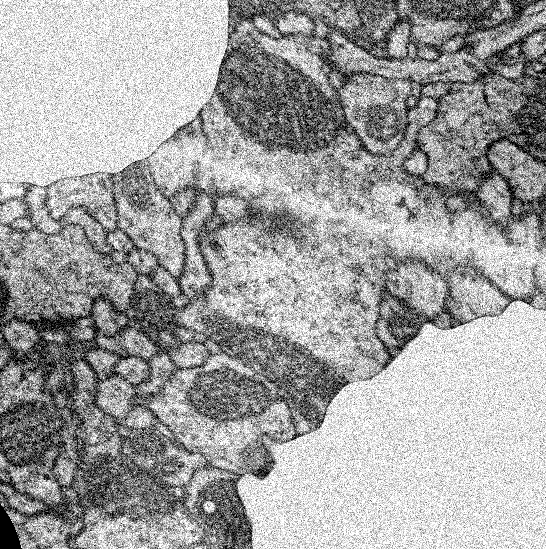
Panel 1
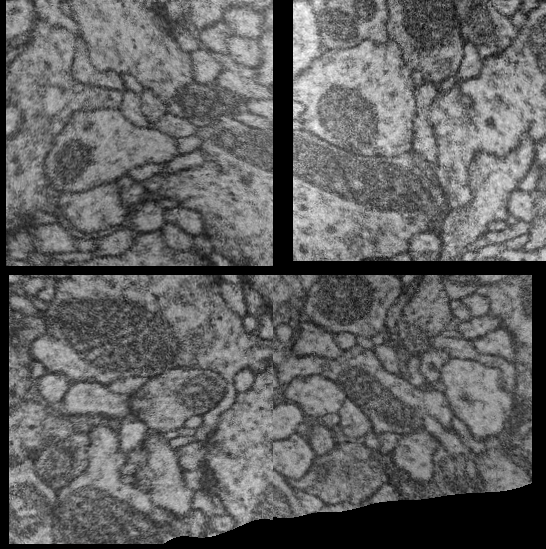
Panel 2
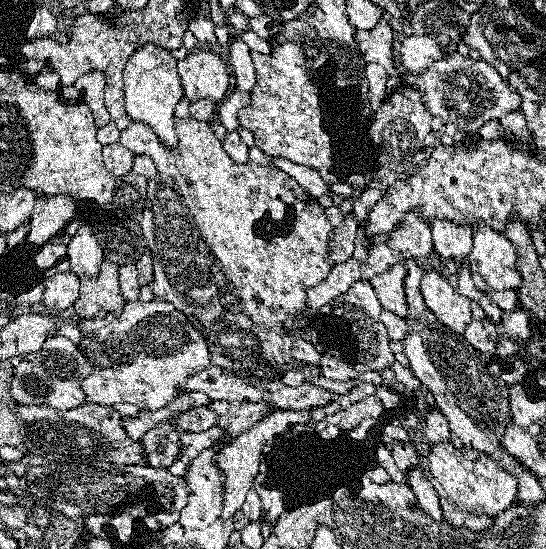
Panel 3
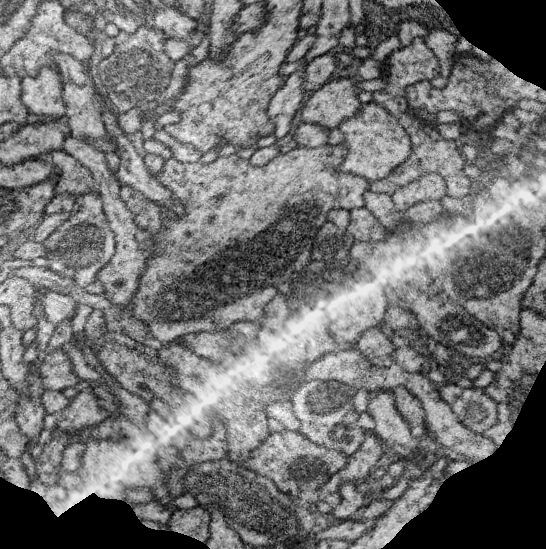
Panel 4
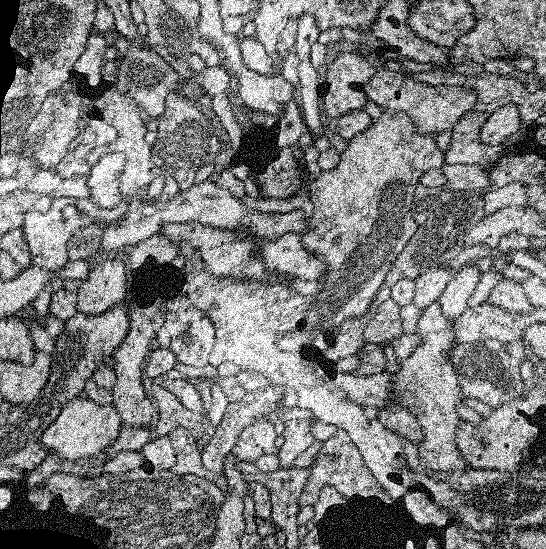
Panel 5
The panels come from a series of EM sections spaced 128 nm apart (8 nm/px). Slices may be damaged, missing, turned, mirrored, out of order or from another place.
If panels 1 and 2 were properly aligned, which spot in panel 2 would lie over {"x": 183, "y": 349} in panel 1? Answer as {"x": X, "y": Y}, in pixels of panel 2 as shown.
{"x": 258, "y": 116}

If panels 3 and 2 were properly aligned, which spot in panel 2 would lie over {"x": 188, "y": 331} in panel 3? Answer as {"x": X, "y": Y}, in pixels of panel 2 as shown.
{"x": 356, "y": 142}

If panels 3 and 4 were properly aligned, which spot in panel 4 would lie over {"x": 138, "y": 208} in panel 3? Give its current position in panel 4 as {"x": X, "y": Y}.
{"x": 314, "y": 253}

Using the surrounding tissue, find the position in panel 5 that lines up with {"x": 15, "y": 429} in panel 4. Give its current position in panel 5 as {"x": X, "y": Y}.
{"x": 248, "y": 500}

